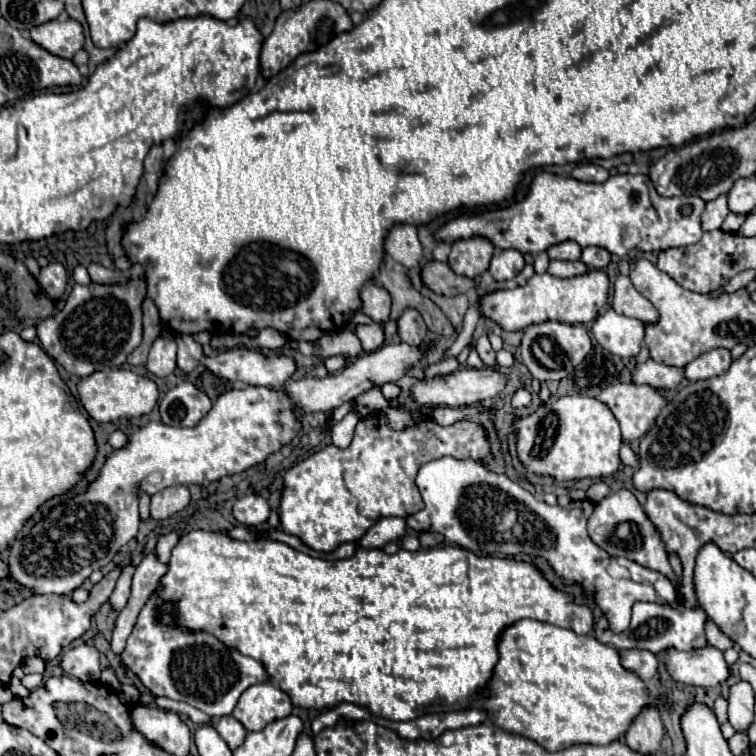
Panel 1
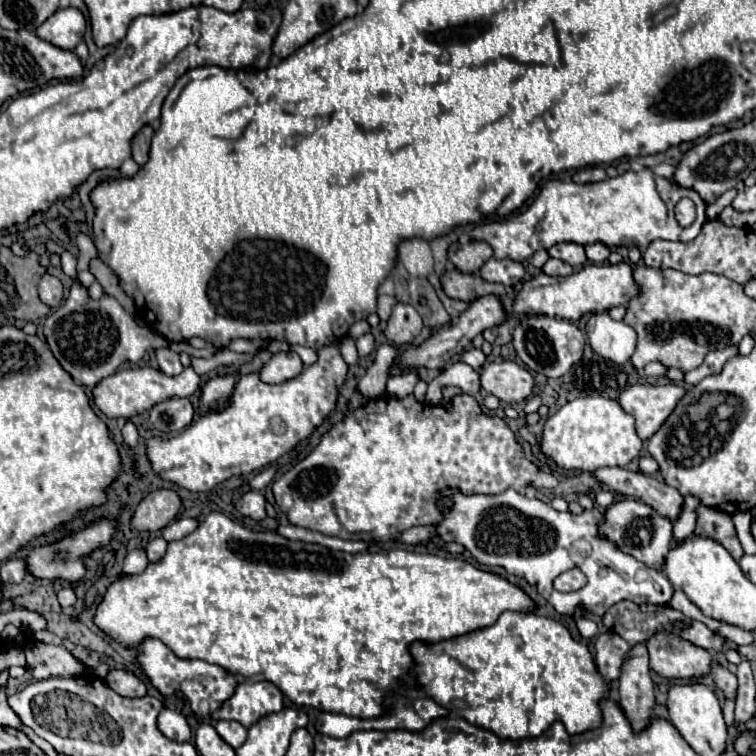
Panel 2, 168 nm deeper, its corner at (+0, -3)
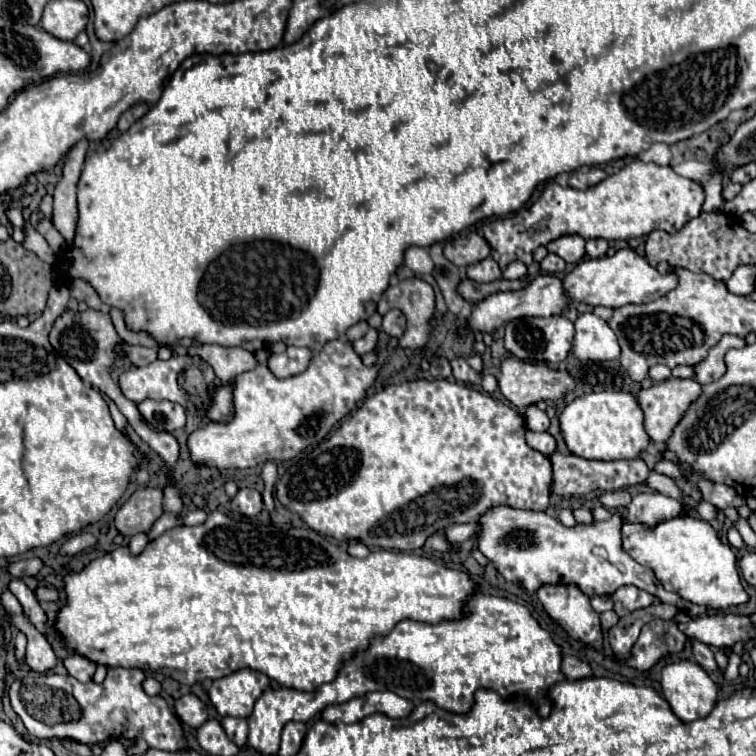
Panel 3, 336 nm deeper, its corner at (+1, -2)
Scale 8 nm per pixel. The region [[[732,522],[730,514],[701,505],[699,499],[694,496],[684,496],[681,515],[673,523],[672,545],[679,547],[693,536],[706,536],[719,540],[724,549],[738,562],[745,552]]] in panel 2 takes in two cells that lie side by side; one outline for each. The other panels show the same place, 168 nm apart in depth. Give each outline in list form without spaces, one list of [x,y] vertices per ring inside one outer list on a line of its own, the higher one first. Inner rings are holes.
[[[684,496],[684,506],[681,507],[681,515],[673,523],[673,547],[679,547],[686,539],[695,536],[697,507],[699,507],[699,499],[694,498],[694,496]]]
[[[701,504],[696,508],[696,514],[695,536],[719,540],[724,549],[738,562],[745,552],[738,541],[736,527],[730,514]]]

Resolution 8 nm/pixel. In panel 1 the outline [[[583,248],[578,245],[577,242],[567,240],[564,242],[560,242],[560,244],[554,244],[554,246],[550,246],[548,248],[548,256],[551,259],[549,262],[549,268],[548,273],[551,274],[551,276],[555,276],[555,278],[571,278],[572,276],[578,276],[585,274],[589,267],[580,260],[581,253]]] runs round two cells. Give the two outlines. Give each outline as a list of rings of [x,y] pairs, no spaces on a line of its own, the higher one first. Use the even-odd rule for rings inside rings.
[[[567,240],[554,244],[548,248],[548,256],[552,260],[566,260],[573,261],[581,258],[583,248],[577,242]]]
[[[551,259],[549,264],[548,273],[562,279],[585,274],[589,269],[580,259],[573,261]]]

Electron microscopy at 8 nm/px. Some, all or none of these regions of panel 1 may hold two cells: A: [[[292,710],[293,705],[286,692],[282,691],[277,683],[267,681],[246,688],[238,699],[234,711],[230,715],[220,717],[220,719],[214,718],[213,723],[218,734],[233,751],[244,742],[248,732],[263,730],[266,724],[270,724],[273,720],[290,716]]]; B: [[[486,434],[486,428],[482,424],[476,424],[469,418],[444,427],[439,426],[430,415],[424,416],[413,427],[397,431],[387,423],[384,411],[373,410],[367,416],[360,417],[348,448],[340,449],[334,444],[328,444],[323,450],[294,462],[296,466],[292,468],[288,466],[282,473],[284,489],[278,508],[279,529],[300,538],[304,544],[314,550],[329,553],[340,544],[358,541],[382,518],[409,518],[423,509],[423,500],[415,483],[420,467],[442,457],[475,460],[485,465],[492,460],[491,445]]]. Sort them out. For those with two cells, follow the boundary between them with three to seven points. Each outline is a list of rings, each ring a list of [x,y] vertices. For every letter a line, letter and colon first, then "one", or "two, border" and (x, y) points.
A: two, border (229, 715), (232, 715), (247, 732)
B: one

